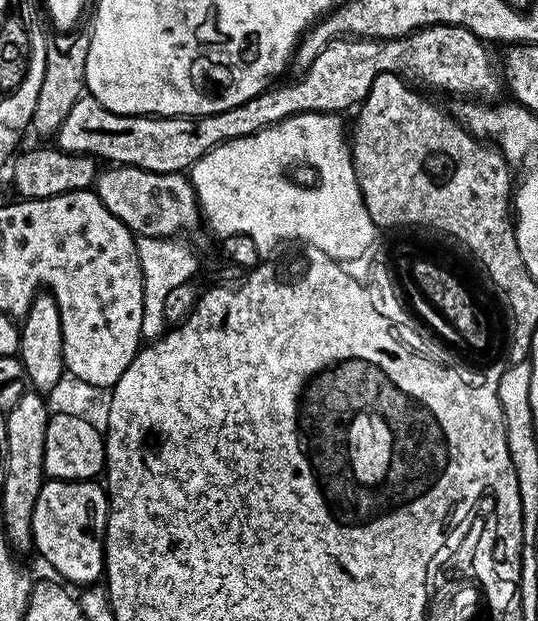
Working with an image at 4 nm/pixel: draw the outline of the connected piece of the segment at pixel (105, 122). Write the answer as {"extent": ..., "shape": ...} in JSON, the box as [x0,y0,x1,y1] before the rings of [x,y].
{"extent":[54,23,502,174],"shape":[[[440,23],[437,27],[421,27],[420,30],[406,35],[402,39],[341,37],[326,44],[322,53],[318,53],[318,57],[308,66],[308,70],[296,77],[300,79],[294,80],[293,83],[284,83],[281,87],[269,86],[267,89],[259,91],[250,101],[246,101],[234,109],[226,109],[222,113],[213,115],[123,115],[106,109],[106,105],[102,105],[95,97],[85,93],[81,99],[74,101],[74,109],[70,109],[66,121],[62,121],[62,125],[56,130],[54,143],[61,151],[75,155],[90,155],[97,161],[105,159],[104,163],[108,165],[137,167],[156,174],[184,173],[206,153],[210,153],[210,149],[214,149],[226,141],[234,141],[238,137],[257,135],[262,129],[291,115],[301,115],[302,113],[335,115],[348,110],[351,112],[353,108],[363,103],[374,77],[382,73],[394,73],[407,77],[409,80],[421,79],[428,87],[437,87],[440,91],[460,95],[456,97],[495,96],[492,94],[502,87],[502,79],[497,68],[496,71],[492,68],[492,59],[488,56],[487,49],[489,50],[485,40],[470,33],[466,28],[451,27],[445,23]]]}

